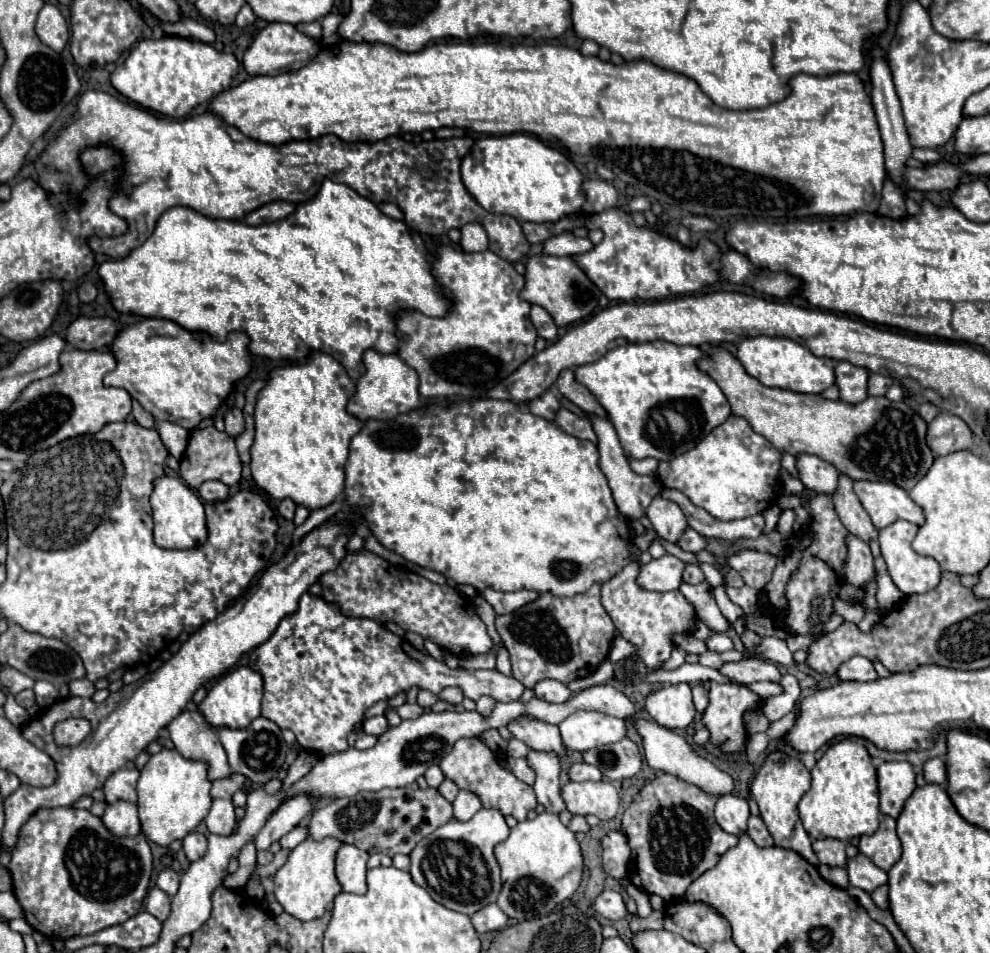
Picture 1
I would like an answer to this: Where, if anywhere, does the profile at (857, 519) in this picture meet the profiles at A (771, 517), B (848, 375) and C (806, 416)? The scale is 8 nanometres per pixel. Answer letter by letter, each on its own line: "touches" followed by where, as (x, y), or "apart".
A: apart
B: apart
C: touches (847, 476)

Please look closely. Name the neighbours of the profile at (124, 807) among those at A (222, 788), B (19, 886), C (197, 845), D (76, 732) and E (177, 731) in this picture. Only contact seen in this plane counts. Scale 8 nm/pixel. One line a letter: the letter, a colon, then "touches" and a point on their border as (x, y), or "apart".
A: apart
B: touches (116, 834)
C: apart
D: apart
E: apart

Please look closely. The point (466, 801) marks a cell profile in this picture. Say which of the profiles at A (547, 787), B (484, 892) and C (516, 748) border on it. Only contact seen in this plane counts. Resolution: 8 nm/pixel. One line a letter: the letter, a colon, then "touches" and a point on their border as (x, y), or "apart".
A: apart
B: touches (466, 820)
C: apart

